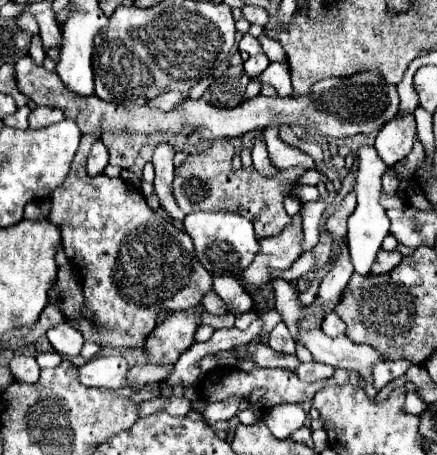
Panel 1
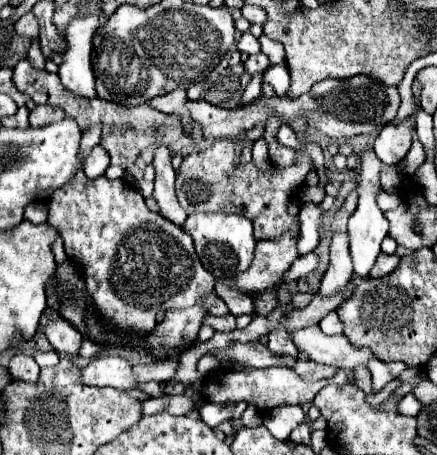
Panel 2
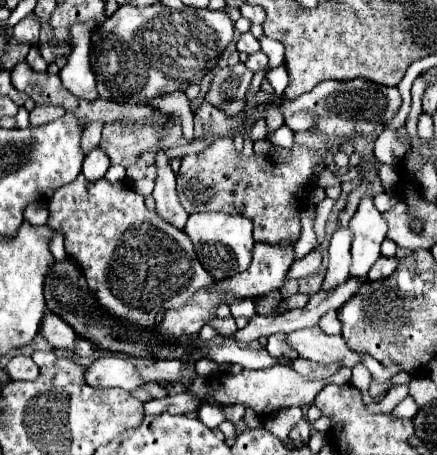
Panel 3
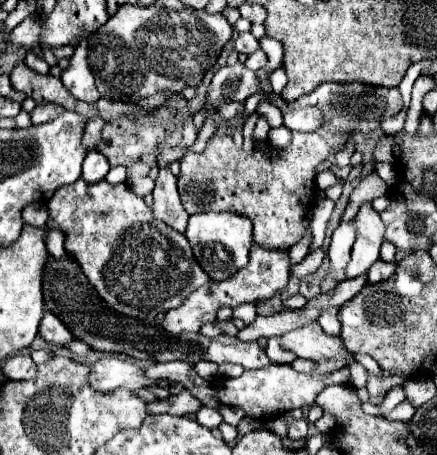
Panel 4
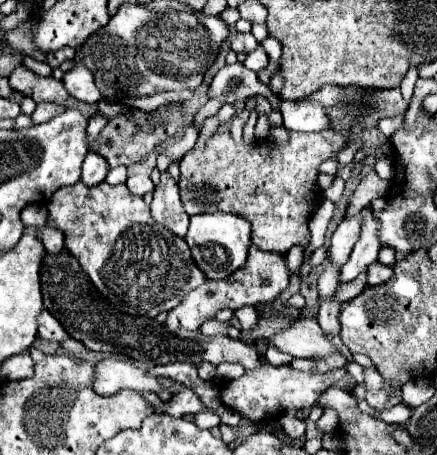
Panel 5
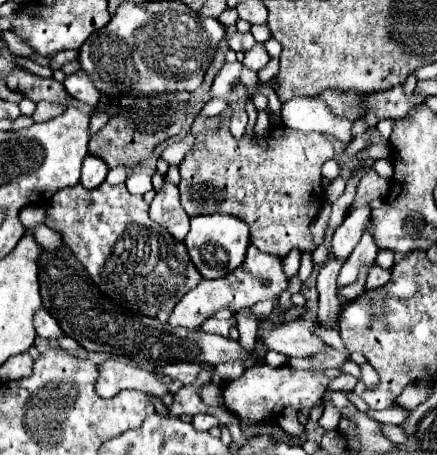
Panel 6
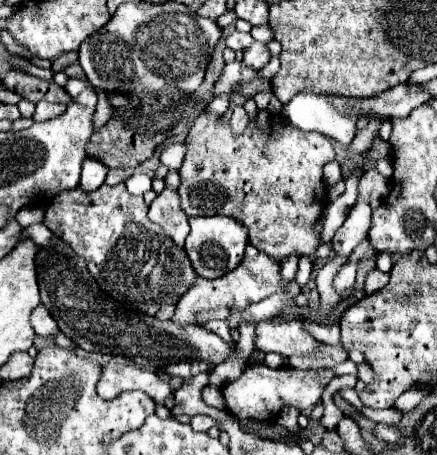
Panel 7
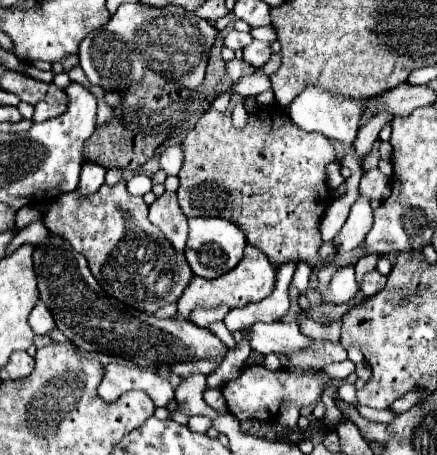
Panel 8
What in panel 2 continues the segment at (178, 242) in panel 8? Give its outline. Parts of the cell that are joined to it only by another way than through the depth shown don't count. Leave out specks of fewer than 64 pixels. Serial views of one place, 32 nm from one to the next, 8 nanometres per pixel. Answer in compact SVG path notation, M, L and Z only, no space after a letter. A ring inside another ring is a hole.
M160 146L156 148L154 152L154 168L156 168L156 180L154 180L154 198L156 198L156 204L158 204L158 212L174 222L176 226L184 226L188 214L182 210L182 206L178 204L178 198L176 198L176 190L174 190L174 178L176 178L176 172L170 164L172 160L172 154L166 146Z

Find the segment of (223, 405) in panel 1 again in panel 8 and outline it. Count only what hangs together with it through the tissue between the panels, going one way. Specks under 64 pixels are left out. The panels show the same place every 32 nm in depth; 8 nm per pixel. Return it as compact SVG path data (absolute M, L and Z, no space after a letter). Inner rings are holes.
M192 416L188 422L188 428L192 432L206 432L210 426L212 426L210 418L204 418L204 416Z

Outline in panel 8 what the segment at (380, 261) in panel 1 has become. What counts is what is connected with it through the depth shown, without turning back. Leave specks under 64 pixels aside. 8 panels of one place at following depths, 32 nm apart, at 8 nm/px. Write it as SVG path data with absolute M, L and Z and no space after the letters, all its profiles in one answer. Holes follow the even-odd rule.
M372 270L372 272L368 272L364 276L364 280L360 284L360 294L366 296L366 298L370 298L376 292L380 292L384 288L384 284L386 284L386 276L382 276L378 270Z

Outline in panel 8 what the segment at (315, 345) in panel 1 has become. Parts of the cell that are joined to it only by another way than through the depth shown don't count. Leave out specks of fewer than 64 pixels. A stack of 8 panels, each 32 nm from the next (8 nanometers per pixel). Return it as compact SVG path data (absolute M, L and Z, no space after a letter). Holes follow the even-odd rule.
M256 322L250 326L250 346L260 354L288 354L308 348L310 338L306 338L296 322L276 322L264 324Z

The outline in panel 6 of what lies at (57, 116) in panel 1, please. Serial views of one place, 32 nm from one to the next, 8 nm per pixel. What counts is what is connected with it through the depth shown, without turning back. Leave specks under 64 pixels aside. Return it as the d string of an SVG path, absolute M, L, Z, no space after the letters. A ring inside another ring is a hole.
M38 102L36 104L36 112L32 114L34 122L46 122L50 118L56 118L58 114L62 114L64 108L62 104L50 104L50 102Z

